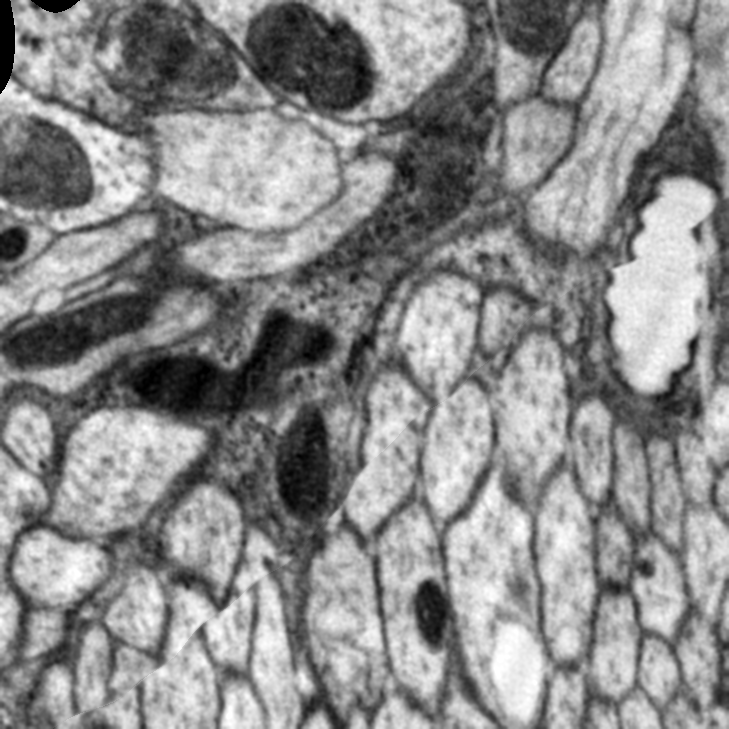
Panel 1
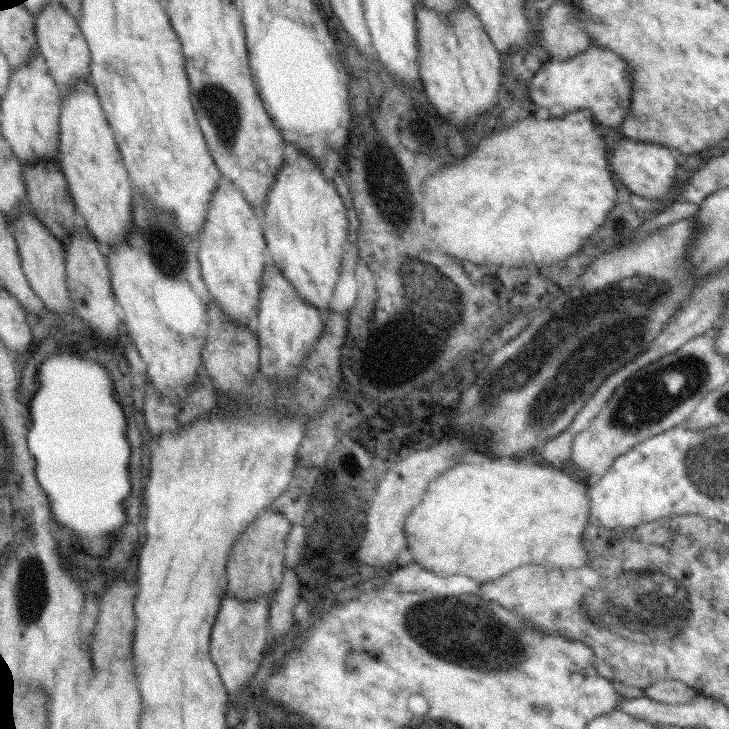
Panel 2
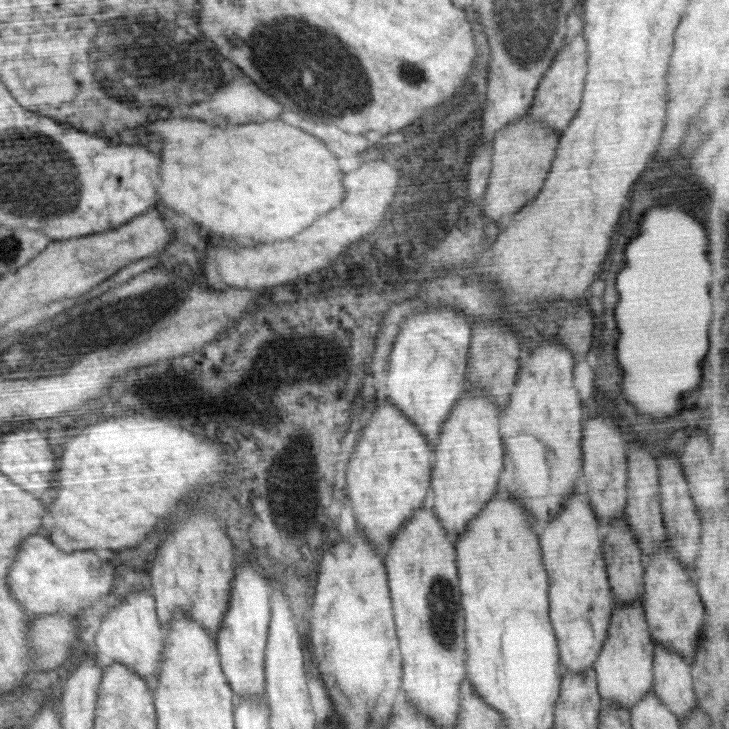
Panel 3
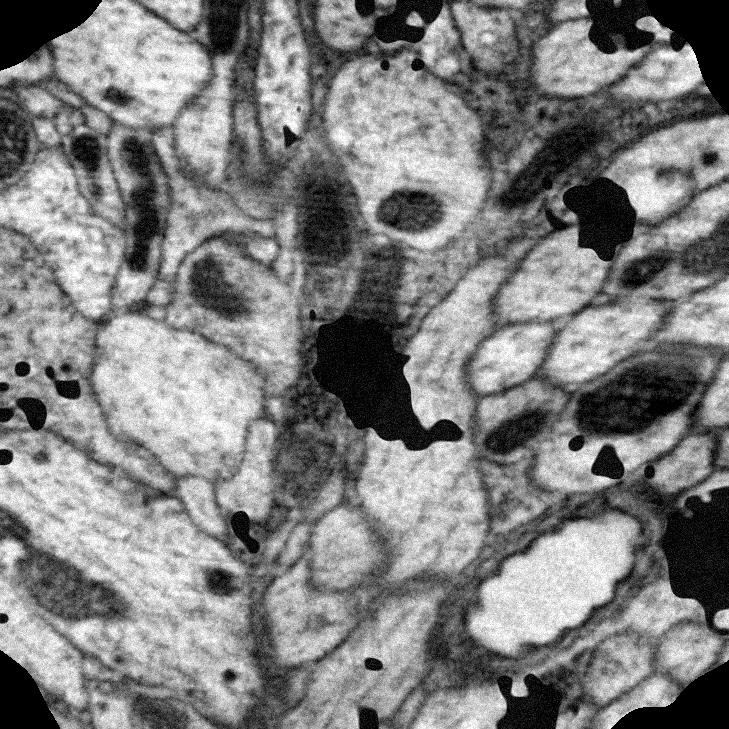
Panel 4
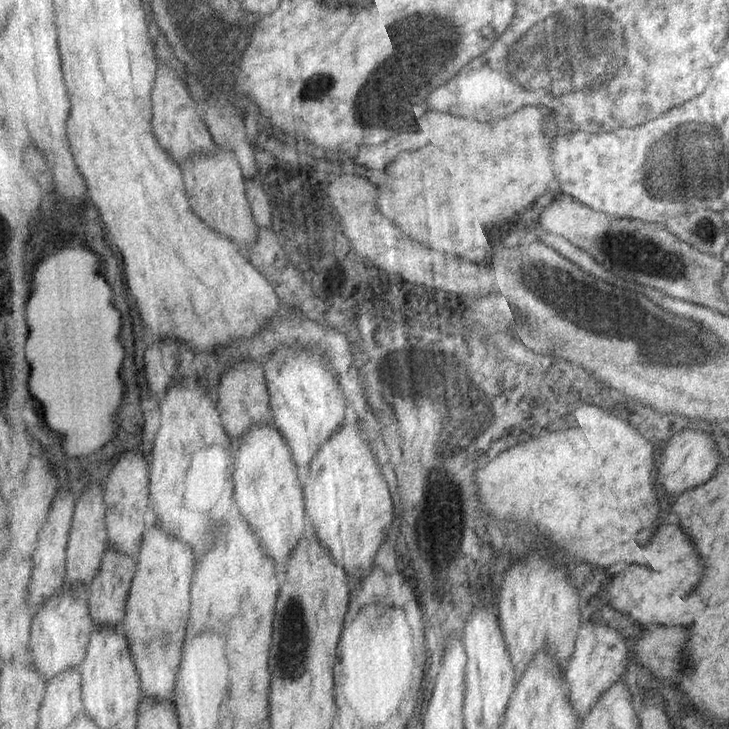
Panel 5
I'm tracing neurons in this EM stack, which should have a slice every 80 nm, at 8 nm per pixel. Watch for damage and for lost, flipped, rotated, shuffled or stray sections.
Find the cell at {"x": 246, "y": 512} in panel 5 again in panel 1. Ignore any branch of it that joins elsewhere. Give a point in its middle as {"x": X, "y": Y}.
{"x": 457, "y": 451}

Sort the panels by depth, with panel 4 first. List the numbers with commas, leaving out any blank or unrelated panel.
4, 2, 5, 3, 1

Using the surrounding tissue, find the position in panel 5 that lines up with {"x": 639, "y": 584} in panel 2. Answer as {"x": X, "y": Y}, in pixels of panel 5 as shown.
{"x": 572, "y": 73}

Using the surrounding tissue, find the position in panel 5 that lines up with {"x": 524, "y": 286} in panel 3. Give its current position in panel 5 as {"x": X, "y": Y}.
{"x": 210, "y": 297}

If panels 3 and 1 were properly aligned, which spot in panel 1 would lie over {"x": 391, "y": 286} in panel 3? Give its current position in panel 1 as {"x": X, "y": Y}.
{"x": 402, "y": 277}

